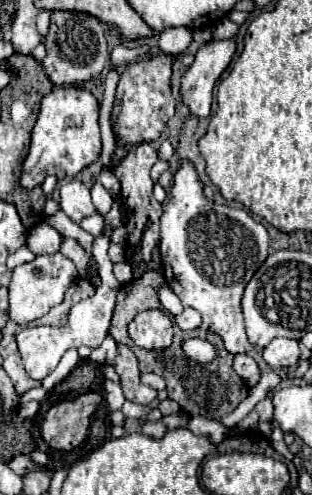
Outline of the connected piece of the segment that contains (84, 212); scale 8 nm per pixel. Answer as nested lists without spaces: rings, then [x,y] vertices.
[[[77,179],[61,185],[61,211],[75,223],[81,223],[83,217],[97,213],[97,209],[91,203],[89,189]]]

